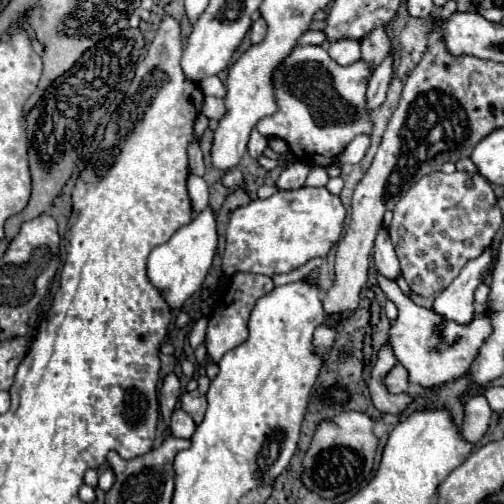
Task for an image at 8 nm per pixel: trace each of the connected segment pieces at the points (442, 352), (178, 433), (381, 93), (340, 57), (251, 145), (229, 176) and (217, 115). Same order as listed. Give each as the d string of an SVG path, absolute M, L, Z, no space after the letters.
M380 273L378 285L382 291L386 291L386 297L398 307L398 319L390 327L390 345L398 363L406 367L410 383L430 389L466 375L468 367L472 367L472 359L476 359L476 351L480 351L480 343L484 343L484 339L492 335L488 311L478 311L476 319L472 319L468 327L460 327L460 323L448 323L448 327L444 327L444 339L436 339L436 323L440 323L440 315L436 315L436 311L414 305L412 299L400 291L396 281L384 279L384 275Z
M176 409L176 411L172 413L170 431L172 431L174 437L184 437L184 439L188 439L188 437L194 433L194 429L196 429L196 423L194 423L194 419L192 419L186 411Z
M388 53L384 57L384 63L380 63L380 67L376 67L376 71L370 77L368 83L368 109L374 111L376 107L382 105L382 101L386 99L386 91L388 85L392 81L392 53Z
M338 39L328 45L328 53L340 65L350 65L360 59L360 41L358 39Z
M254 129L252 135L250 135L250 141L248 141L248 153L250 153L250 157L258 159L264 153L266 147L268 147L268 139Z
M238 169L226 171L224 177L222 177L222 185L228 187L228 189L236 189L238 185L242 185L242 173Z
M206 97L206 99L204 99L202 113L204 113L208 119L216 119L216 121L220 121L220 119L224 117L224 99Z

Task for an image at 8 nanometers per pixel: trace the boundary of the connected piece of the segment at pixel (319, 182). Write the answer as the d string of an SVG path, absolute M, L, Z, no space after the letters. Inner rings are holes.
M312 167L308 179L306 179L306 185L308 187L324 187L328 183L328 173L326 173L326 167Z

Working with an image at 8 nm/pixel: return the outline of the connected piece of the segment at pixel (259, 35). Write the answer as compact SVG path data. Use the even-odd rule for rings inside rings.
M264 19L254 21L252 27L250 27L250 41L252 43L260 43L264 39L264 35L266 35L266 23L264 23Z

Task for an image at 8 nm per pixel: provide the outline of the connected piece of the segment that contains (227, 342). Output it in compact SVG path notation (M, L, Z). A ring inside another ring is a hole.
M236 273L230 277L230 285L222 297L222 303L218 309L212 311L212 317L208 321L208 331L206 331L206 349L212 361L220 361L224 353L228 353L232 347L238 347L248 339L248 317L252 307L256 305L256 299L268 295L274 289L274 283L266 275L254 275L254 273Z

